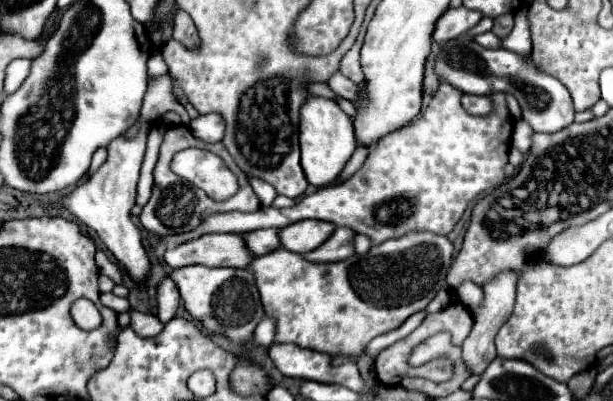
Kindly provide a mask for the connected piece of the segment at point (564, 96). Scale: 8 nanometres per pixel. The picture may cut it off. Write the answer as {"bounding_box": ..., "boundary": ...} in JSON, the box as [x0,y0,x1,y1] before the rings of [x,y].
{"bounding_box":[435,35,573,133],"boundary":[[[461,35],[459,39],[447,41],[435,57],[435,75],[457,87],[461,93],[471,95],[487,95],[497,91],[511,91],[523,109],[523,119],[539,133],[555,133],[573,123],[573,101],[567,87],[551,77],[543,75],[529,59],[521,59],[519,55],[507,49],[485,49],[475,43],[471,37]]]}

